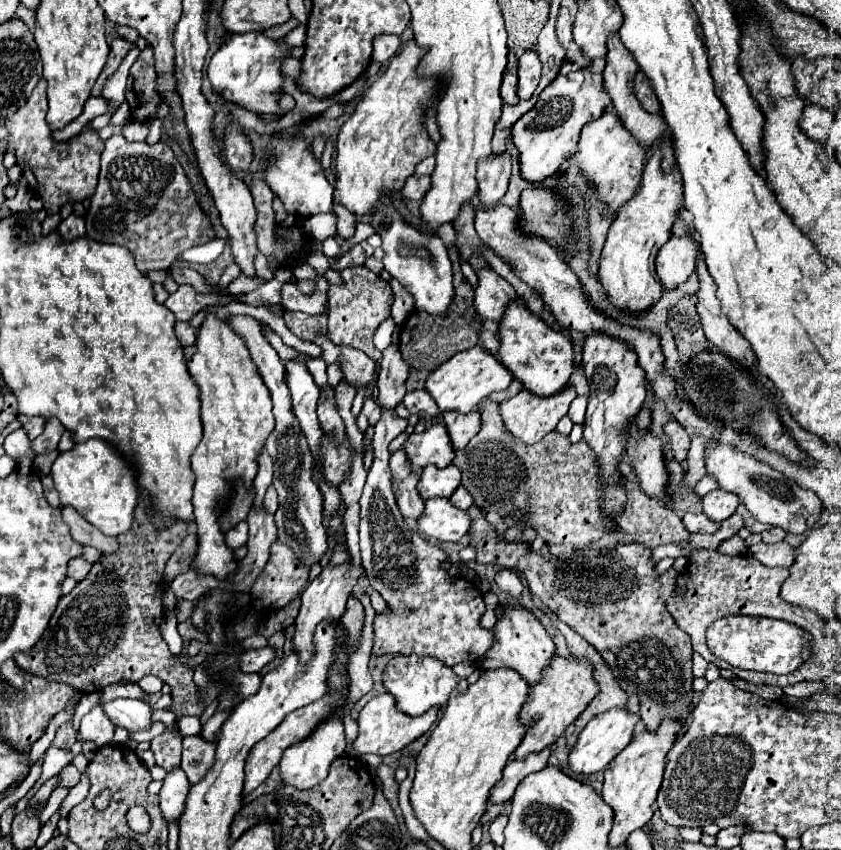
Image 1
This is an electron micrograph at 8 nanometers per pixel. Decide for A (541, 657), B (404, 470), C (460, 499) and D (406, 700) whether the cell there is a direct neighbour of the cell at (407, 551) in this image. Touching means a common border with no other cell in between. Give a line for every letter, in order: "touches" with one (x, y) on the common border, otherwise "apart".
A: touches (490, 647)
B: touches (393, 490)
C: apart
D: touches (423, 655)

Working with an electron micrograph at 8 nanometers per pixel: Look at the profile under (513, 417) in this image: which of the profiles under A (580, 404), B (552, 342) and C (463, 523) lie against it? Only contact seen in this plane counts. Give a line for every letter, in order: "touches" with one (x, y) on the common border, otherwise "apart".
A: touches (570, 404)
B: touches (545, 396)
C: apart

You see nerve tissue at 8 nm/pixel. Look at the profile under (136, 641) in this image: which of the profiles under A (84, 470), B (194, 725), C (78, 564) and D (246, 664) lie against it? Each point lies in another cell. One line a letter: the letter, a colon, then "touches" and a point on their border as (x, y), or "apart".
A: touches (133, 519)
B: touches (187, 715)
C: touches (86, 575)
D: apart

